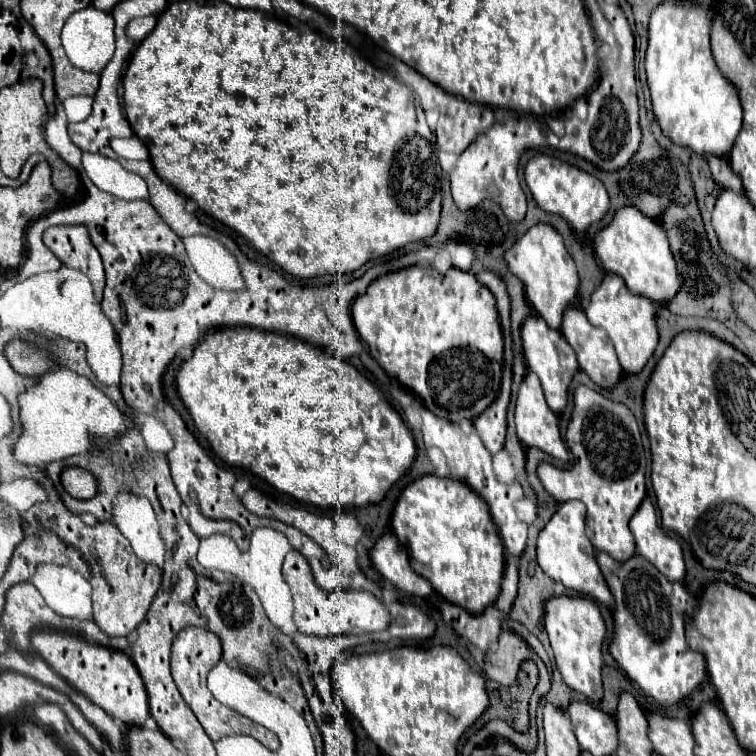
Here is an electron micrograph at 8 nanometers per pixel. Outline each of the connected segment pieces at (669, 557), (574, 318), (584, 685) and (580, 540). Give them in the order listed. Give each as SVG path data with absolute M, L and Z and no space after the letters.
M646 498L630 520L630 530L636 538L636 552L652 562L670 582L678 582L686 574L682 546L658 526L652 502Z
M568 308L564 312L564 322L562 322L562 336L568 340L568 344L574 348L576 356L578 356L578 362L580 362L580 368L592 378L594 384L598 384L600 388L614 388L620 378L622 378L622 366L618 364L618 358L616 358L616 352L614 352L614 346L610 344L610 340L606 340L606 332L602 332L600 328L594 328L588 320L586 320L586 314L578 308Z
M558 596L550 598L544 604L544 626L554 650L554 658L564 682L590 698L594 704L602 700L602 644L606 640L606 622L598 610L598 606L588 598L568 598Z
M570 500L566 504L560 504L558 512L550 518L550 522L544 526L544 530L538 536L538 564L552 580L562 582L564 588L590 596L606 606L612 606L614 598L596 562L596 550L586 536L584 520L586 520L586 508L582 502Z

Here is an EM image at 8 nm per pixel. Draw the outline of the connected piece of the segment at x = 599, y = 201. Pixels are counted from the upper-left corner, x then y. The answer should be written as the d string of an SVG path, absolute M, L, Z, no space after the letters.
M544 154L534 156L526 164L524 180L526 180L530 192L534 194L534 200L538 202L538 206L550 214L562 216L574 232L584 232L592 222L602 220L604 214L608 212L610 198L600 180L596 180L594 176L590 176L578 168L566 166L558 160L550 160Z

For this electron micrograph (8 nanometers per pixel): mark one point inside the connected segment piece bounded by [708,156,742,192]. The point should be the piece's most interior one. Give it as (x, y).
(722, 171)

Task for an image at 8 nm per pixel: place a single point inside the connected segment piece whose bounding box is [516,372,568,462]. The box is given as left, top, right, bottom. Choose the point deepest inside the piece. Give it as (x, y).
(536, 425)

